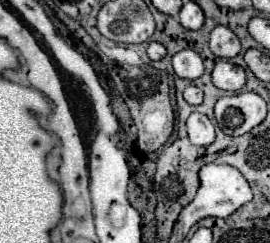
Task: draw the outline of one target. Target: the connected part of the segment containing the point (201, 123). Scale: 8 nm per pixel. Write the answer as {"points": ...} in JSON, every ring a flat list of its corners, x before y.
{"points":[[192,113,186,121,186,129,194,145,210,145,214,141,214,125,202,113]]}

